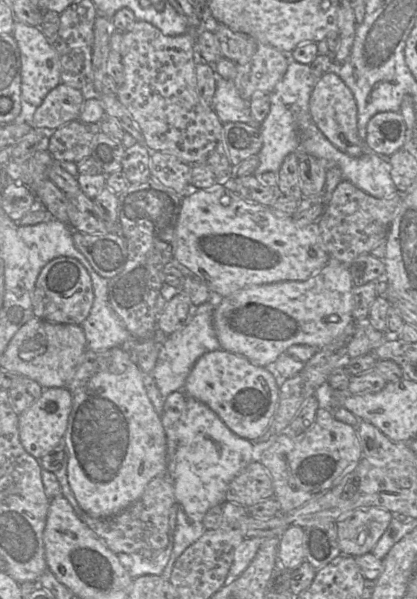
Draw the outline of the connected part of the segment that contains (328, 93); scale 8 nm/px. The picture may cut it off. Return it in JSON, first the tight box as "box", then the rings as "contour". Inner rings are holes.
{"box":[310,72,372,157],"contour":[[[327,72],[315,83],[310,97],[311,116],[326,138],[341,152],[360,157],[372,152],[358,134],[357,103],[350,88],[334,72]]]}

